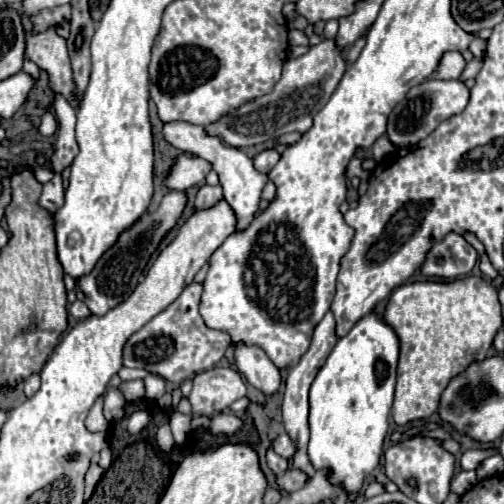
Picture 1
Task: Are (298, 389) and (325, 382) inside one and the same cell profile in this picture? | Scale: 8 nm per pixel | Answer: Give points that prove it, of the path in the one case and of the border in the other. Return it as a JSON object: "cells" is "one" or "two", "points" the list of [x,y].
{"cells":"two","points":[[314,467],[307,453],[309,442],[309,391],[320,368],[324,365],[326,358],[328,358],[339,339]]}

